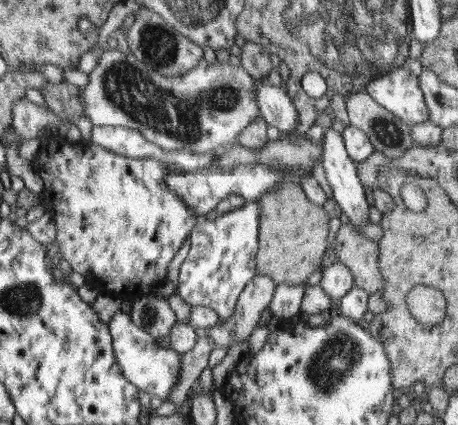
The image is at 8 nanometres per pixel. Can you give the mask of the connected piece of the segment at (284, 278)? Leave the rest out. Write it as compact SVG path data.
M280 181L278 189L268 191L258 200L259 252L256 257L258 275L269 276L276 285L304 285L306 278L320 266L328 248L328 214L316 206L303 192L301 184Z

